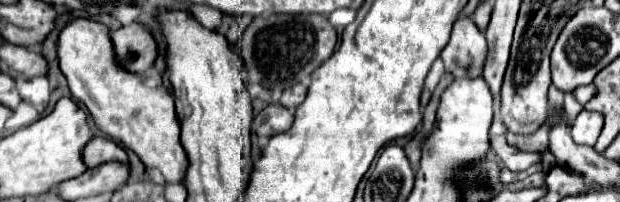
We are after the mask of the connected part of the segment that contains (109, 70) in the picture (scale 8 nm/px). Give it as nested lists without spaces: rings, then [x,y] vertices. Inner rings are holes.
[[[86,18],[70,20],[58,34],[56,50],[72,96],[86,104],[96,126],[136,152],[146,168],[160,170],[166,184],[182,184],[188,156],[180,144],[180,122],[174,112],[174,100],[164,88],[146,88],[140,74],[130,74],[114,62],[110,30]]]

